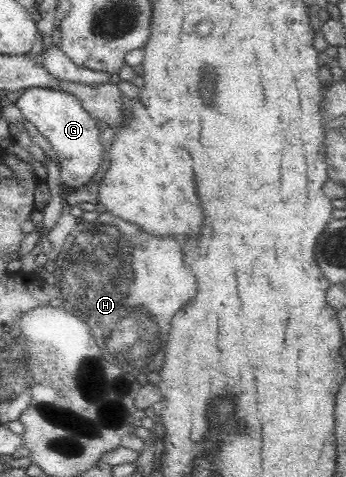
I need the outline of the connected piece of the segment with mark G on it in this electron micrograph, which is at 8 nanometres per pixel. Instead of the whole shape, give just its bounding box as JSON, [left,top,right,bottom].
[17,87,109,188]

